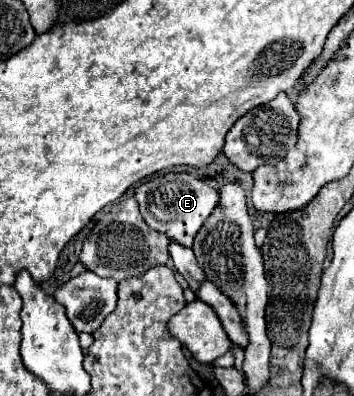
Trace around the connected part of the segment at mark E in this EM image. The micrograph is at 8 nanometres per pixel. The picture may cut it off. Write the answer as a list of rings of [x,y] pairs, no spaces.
[[[161,174],[161,176],[153,176],[145,182],[141,182],[135,188],[135,198],[139,202],[139,210],[143,220],[157,232],[165,234],[169,240],[183,244],[187,248],[191,248],[195,234],[199,232],[199,228],[203,226],[203,222],[209,218],[209,214],[213,212],[213,208],[217,206],[217,188],[211,188],[209,184],[205,184],[203,180],[191,176],[191,174]]]

